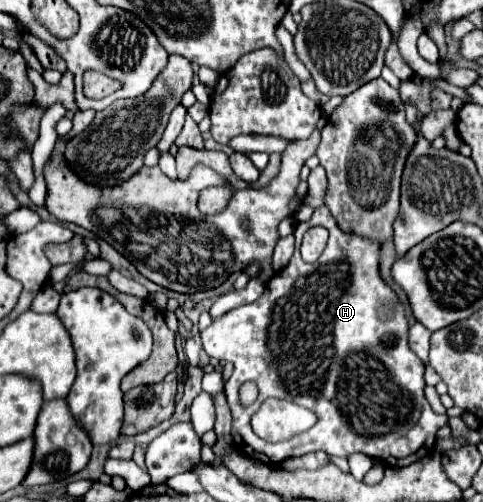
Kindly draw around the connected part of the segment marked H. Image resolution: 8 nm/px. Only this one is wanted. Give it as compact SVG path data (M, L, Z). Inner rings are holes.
M325 205L317 207L309 221L297 223L295 253L289 261L289 267L281 269L265 285L265 293L255 303L241 305L225 313L223 317L215 319L205 331L201 331L205 353L233 363L233 373L225 383L225 395L233 415L233 433L237 447L241 447L241 451L245 451L245 447L255 451L257 455L251 455L251 459L265 465L275 465L289 457L299 457L311 451L325 451L339 457L365 453L387 465L399 467L405 465L411 455L415 455L427 443L427 439L431 439L433 447L437 431L447 423L447 415L437 415L425 399L425 363L421 363L421 359L417 359L417 355L413 355L413 351L409 349L409 323L405 317L405 309L397 293L383 281L379 273L379 255L381 245L377 241L341 231L331 211ZM313 225L323 225L329 229L329 243L321 255L321 261L305 263L299 257L299 243L303 233ZM247 381L257 385L259 397L251 405L241 405L239 387ZM269 397L281 397L307 407L315 411L319 421L313 425L313 429L303 431L297 439L293 437L285 443L275 445L267 443L253 433L251 415Z

